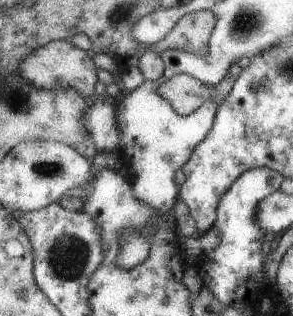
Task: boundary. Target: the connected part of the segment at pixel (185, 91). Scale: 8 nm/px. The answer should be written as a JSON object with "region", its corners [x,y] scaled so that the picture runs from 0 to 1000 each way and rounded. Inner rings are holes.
{"region":[[[594,234],[539,269],[532,294],[556,307],[611,367],[631,367],[703,316],[747,326],[768,304],[771,285],[792,275],[799,253],[799,244],[771,241],[761,263],[720,278],[652,237]]]}

